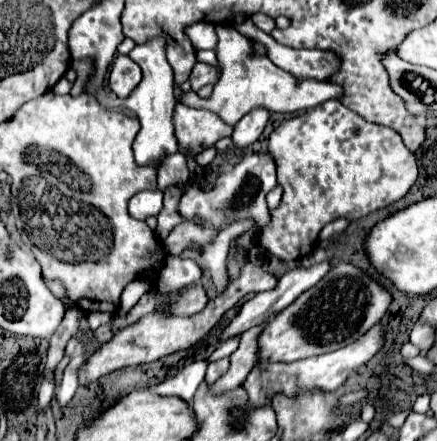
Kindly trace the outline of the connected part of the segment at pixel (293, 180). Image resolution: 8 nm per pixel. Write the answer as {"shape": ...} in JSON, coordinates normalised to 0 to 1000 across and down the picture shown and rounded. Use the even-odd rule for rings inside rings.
{"shape":[[[748,227],[712,254],[648,272],[620,299],[611,336],[634,376],[634,413],[648,426],[648,449],[643,467],[620,481],[620,508],[593,526],[593,553],[652,594],[703,580],[721,562],[725,531],[744,508],[771,494],[822,499],[854,476],[881,472],[922,449],[954,408],[954,363],[922,327],[918,308],[886,286],[863,286],[822,268],[776,227]]]}

